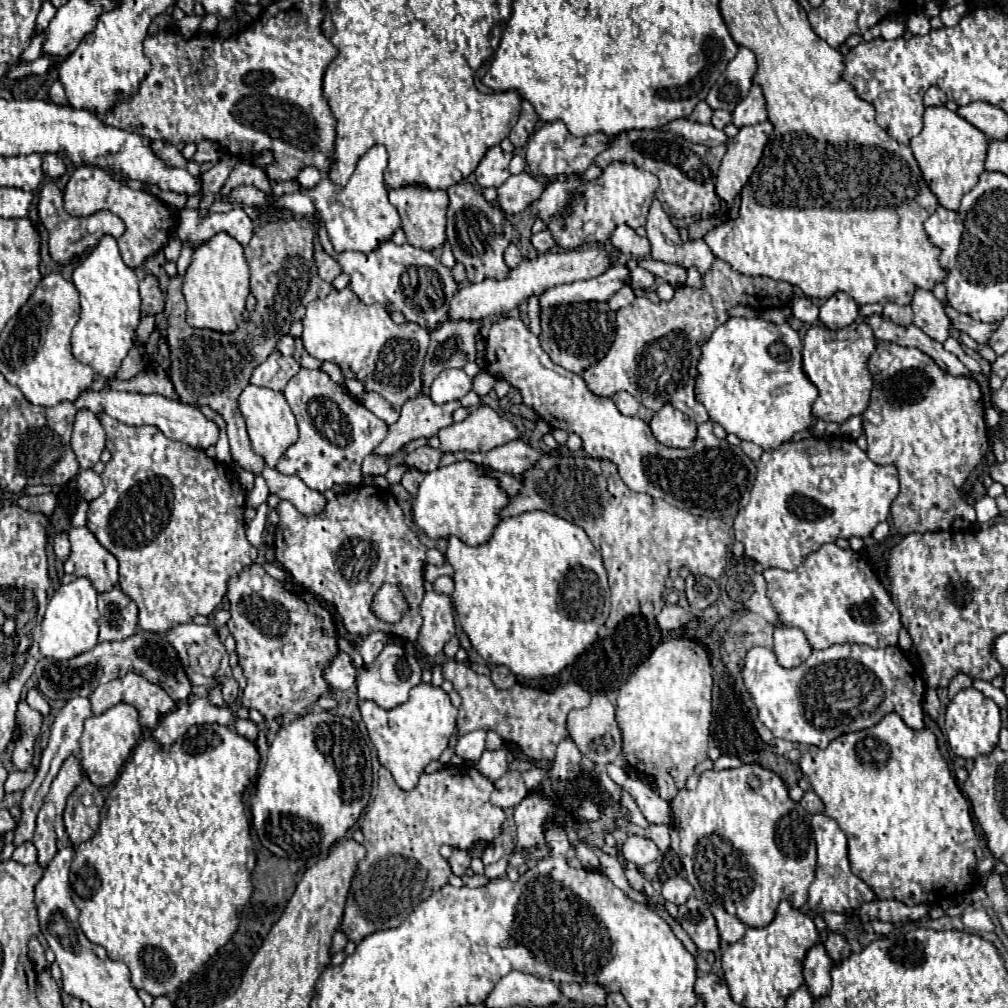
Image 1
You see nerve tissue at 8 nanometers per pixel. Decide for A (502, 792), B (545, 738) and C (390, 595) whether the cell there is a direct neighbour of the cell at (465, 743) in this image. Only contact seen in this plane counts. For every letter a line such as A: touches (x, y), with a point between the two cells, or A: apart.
A: apart
B: touches (473, 730)
C: apart

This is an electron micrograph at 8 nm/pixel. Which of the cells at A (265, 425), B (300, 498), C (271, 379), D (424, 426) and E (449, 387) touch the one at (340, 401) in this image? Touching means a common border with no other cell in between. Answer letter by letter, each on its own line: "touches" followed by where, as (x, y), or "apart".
A: touches (296, 426)
B: touches (300, 479)
C: touches (290, 378)
D: touches (382, 439)
E: apart

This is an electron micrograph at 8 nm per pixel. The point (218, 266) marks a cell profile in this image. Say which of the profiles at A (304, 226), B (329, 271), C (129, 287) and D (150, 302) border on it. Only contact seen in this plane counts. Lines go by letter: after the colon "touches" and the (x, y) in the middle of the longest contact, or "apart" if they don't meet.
A: touches (198, 327)
B: apart
C: apart
D: apart

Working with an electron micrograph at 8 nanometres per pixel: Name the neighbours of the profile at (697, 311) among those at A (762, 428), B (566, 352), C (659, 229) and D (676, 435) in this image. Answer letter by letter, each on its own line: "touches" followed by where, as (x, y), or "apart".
A: touches (696, 369)
B: touches (610, 345)
C: touches (710, 269)
D: touches (678, 410)

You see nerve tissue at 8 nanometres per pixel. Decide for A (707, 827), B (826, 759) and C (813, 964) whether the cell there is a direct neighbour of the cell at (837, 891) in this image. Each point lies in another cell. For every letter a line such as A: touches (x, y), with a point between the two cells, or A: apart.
A: touches (815, 860)
B: touches (847, 854)
C: apart

